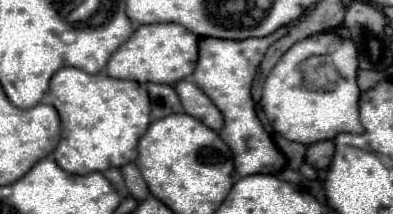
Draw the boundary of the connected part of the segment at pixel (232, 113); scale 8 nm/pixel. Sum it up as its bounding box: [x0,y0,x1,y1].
[192,27,288,177]

